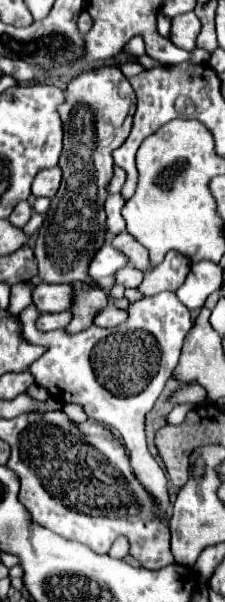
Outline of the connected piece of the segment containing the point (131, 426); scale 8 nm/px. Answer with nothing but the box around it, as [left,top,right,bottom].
[19,291,191,511]

